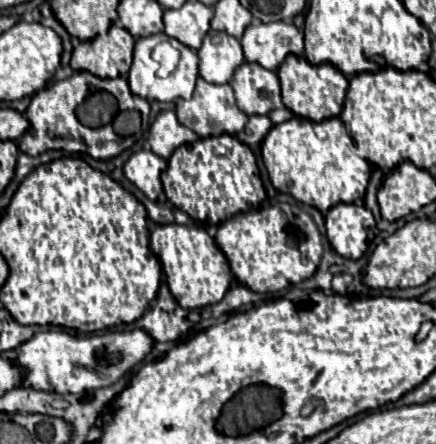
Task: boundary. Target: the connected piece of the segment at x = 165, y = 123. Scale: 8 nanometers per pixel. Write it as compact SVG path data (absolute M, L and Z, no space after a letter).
M162 111L150 127L148 143L156 155L168 159L176 147L184 143L194 143L196 139L198 135L192 129L184 127L176 119L174 111Z

